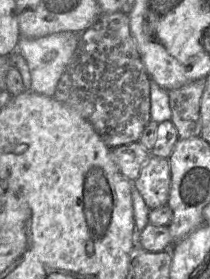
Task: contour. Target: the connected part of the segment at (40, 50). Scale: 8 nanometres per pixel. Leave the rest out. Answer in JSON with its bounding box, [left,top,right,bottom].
[16,31,81,97]

